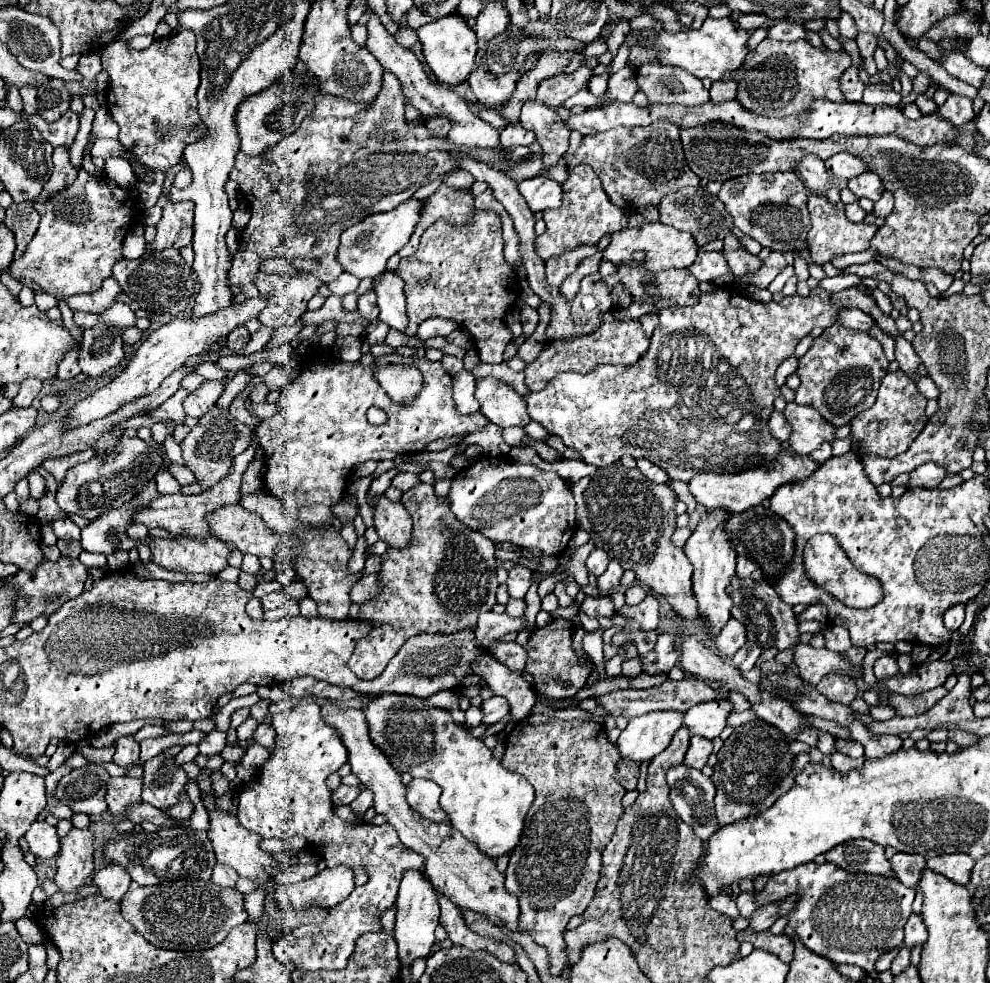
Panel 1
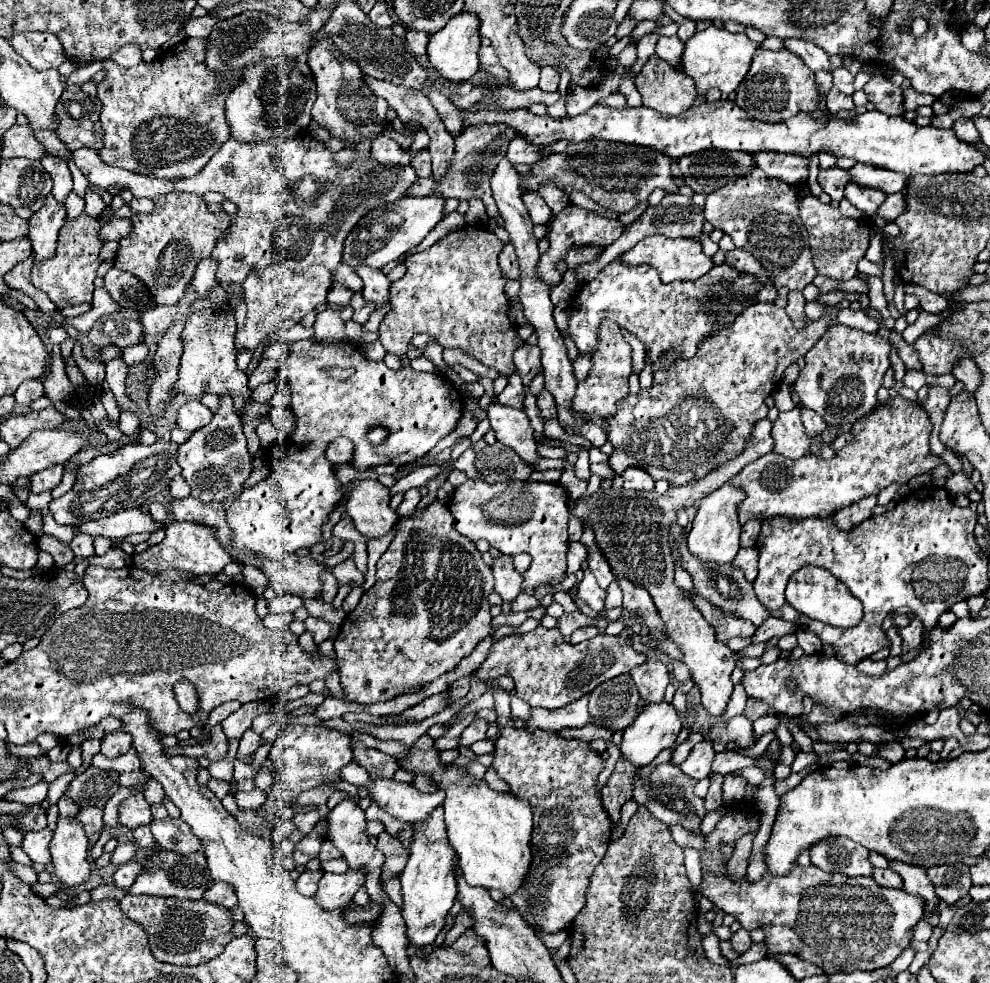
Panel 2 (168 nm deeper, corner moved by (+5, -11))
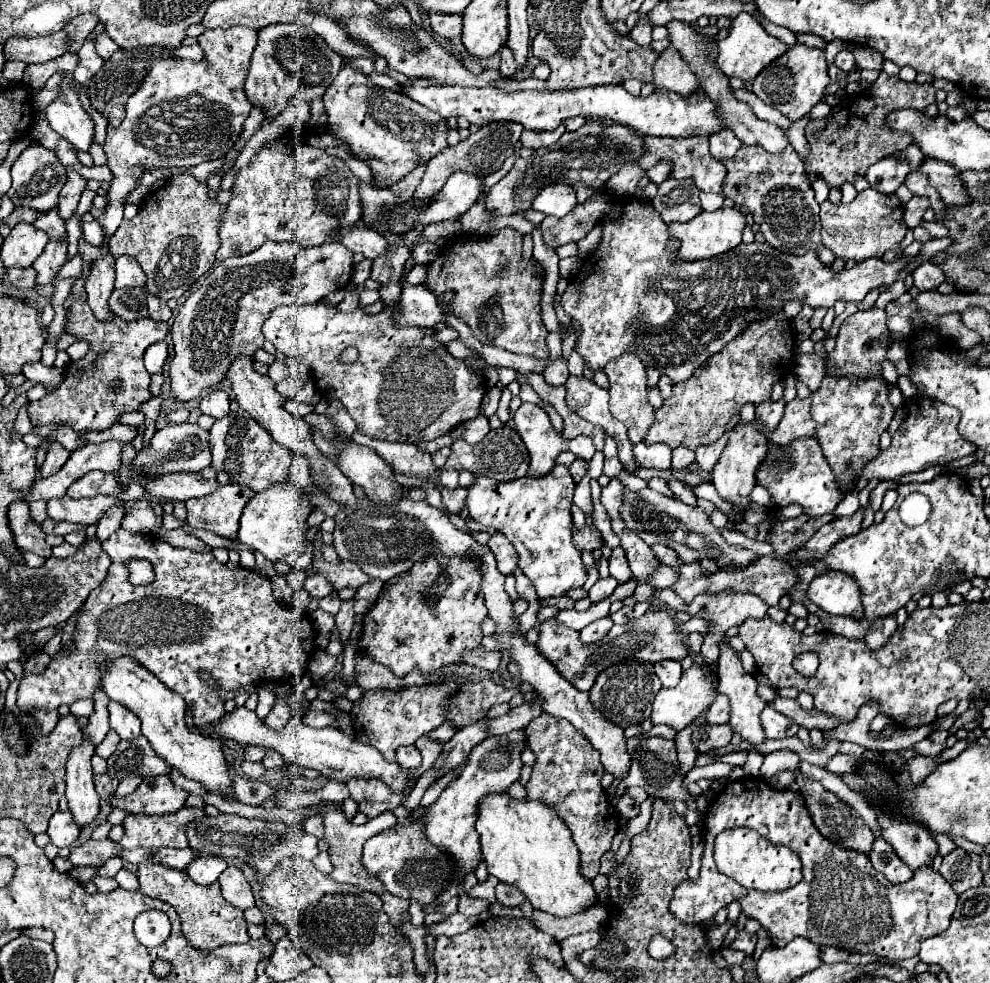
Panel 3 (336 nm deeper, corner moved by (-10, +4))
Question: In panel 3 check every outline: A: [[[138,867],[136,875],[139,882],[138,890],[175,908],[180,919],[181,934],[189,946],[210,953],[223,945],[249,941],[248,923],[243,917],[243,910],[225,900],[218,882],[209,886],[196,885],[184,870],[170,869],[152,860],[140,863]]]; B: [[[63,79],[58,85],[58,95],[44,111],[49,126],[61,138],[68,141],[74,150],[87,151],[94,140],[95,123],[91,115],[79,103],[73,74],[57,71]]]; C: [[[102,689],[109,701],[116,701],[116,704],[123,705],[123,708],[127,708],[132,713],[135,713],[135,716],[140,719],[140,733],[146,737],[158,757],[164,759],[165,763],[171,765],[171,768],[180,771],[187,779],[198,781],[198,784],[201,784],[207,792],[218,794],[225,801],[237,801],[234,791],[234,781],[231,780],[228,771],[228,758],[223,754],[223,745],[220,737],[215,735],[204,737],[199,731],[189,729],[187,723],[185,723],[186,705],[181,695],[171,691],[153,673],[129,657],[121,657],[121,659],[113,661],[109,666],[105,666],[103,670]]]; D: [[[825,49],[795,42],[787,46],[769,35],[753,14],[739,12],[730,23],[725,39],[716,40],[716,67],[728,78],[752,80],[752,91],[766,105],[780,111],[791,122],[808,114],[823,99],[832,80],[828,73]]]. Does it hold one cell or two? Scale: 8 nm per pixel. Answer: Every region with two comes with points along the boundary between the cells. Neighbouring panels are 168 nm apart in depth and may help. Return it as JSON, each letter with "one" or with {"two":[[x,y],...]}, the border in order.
{"A":"one","B":"one","C":"one","D":{"two":[[787,46],[780,55],[751,79]]}}

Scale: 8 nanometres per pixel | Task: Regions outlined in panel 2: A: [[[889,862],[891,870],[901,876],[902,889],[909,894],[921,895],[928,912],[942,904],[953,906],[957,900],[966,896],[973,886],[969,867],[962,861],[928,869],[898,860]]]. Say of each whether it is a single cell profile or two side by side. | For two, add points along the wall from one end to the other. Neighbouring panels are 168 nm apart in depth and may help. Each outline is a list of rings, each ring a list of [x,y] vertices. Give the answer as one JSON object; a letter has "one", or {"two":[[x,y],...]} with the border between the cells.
{"A":{"two":[[927,869],[926,875],[935,895],[942,903]]}}

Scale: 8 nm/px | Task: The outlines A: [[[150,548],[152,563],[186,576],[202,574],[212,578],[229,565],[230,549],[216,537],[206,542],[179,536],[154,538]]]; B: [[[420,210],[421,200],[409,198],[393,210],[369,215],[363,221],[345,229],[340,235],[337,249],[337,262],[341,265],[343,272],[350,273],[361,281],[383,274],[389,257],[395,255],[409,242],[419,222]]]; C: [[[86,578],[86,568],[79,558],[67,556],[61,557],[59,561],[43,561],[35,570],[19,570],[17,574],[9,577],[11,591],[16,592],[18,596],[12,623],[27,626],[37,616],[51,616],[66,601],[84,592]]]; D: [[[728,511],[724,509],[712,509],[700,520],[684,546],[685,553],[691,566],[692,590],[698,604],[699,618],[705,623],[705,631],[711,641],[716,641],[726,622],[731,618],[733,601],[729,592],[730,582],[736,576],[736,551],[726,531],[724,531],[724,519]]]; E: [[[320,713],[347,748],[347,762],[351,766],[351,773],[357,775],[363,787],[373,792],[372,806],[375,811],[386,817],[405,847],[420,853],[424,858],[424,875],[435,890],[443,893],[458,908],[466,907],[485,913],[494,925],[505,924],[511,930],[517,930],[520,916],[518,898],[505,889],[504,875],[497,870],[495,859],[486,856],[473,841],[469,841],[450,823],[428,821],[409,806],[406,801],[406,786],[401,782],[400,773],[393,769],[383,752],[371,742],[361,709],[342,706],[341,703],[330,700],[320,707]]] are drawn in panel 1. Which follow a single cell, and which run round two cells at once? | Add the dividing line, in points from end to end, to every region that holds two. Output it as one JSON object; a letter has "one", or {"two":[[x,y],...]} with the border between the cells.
{"A":"one","B":"one","C":"one","D":"one","E":"one"}

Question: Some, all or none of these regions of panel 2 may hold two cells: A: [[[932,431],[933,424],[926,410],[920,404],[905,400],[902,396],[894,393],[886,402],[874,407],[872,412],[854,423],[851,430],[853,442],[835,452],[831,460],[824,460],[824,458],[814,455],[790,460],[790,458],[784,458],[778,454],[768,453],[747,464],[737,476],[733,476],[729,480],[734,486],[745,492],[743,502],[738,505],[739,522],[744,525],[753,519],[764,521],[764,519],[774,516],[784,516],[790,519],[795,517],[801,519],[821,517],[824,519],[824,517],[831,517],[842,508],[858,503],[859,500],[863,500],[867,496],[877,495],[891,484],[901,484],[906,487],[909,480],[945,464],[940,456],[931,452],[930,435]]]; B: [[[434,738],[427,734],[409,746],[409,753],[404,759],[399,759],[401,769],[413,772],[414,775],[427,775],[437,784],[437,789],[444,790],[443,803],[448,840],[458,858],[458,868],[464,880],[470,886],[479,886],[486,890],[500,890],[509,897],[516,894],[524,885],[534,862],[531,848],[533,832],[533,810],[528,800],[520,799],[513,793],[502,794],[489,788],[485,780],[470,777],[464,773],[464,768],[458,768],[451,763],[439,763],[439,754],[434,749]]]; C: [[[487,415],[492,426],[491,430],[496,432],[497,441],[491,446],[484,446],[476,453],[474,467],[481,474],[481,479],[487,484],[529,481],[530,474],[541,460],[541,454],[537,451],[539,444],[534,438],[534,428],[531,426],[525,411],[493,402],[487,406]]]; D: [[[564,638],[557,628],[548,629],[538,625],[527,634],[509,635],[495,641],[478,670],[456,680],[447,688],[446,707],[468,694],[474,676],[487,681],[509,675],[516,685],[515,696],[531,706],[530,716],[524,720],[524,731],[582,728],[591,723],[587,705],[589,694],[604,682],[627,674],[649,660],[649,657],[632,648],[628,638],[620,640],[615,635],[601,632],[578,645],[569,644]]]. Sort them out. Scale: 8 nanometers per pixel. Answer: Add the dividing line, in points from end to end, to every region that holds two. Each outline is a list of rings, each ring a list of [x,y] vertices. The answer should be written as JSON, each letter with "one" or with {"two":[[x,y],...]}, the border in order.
{"A":"one","B":"one","C":{"two":[[497,441],[509,447],[532,469]]},"D":{"two":[[588,695],[584,694],[570,703],[554,709],[541,706],[531,707]]}}

